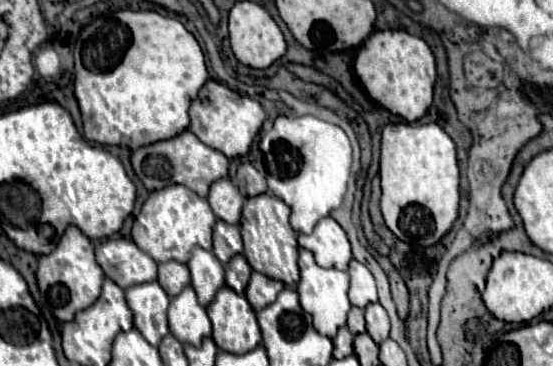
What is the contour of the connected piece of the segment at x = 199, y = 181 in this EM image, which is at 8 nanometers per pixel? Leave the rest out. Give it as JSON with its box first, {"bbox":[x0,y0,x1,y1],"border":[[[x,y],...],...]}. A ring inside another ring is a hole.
{"bbox":[132,129,228,197],"border":[[[186,129],[184,133],[178,133],[176,137],[156,141],[152,145],[144,145],[136,149],[132,153],[132,167],[136,177],[144,183],[148,191],[164,189],[168,185],[180,183],[192,189],[200,197],[208,195],[208,189],[216,179],[228,177],[228,159],[220,151],[204,145],[190,129]]]}

